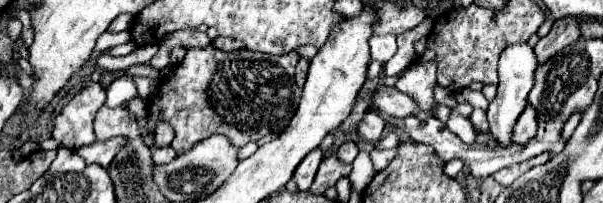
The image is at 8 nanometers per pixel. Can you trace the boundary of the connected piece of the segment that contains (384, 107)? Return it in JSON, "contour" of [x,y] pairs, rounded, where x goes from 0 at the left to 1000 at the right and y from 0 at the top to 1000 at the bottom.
{"contour":[[[633,424],[620,463],[620,522],[630,562],[640,571],[680,571],[690,542],[690,493],[683,473],[660,453],[657,433]]]}

